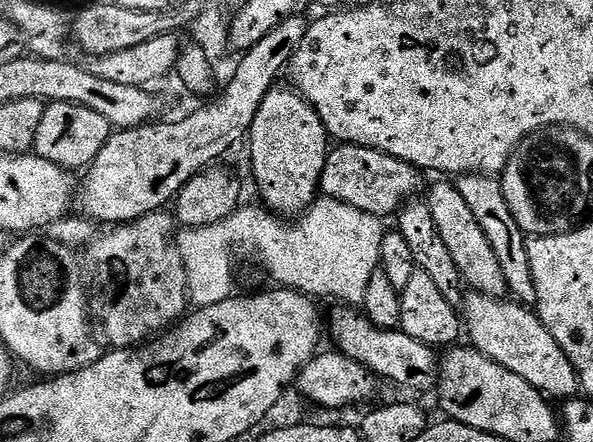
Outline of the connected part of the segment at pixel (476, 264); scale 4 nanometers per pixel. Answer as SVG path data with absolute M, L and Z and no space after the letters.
M455 183L436 184L432 189L427 189L428 197L426 203L430 214L434 214L434 223L438 226L438 234L442 234L442 242L446 242L446 247L450 250L450 255L454 258L454 266L462 274L465 285L469 289L478 286L478 294L486 290L486 296L491 292L496 292L500 296L502 290L502 274L498 274L498 258L494 255L494 250L490 247L490 241L486 239L486 234L482 226L478 226L478 221L474 219L474 213L470 206L466 206L466 198L458 194Z

